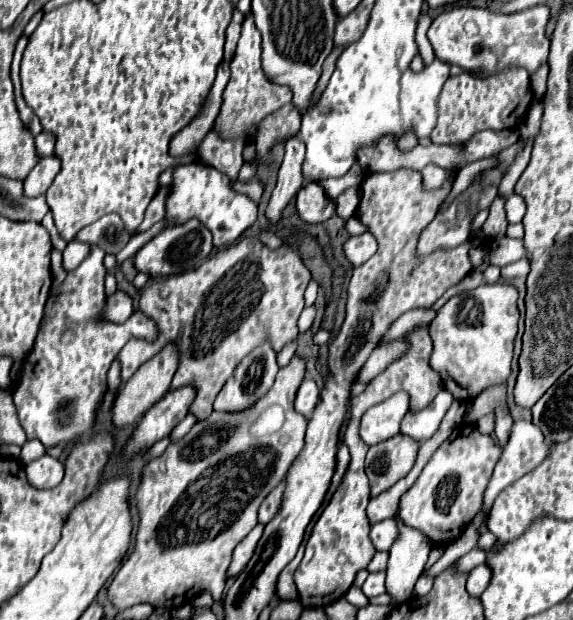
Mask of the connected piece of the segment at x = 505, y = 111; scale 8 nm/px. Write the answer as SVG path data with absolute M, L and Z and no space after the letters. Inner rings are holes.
M510 69L486 79L470 73L460 73L444 83L438 101L438 123L430 135L432 143L466 143L476 131L482 129L514 129L518 127L532 103L530 75L524 69Z

